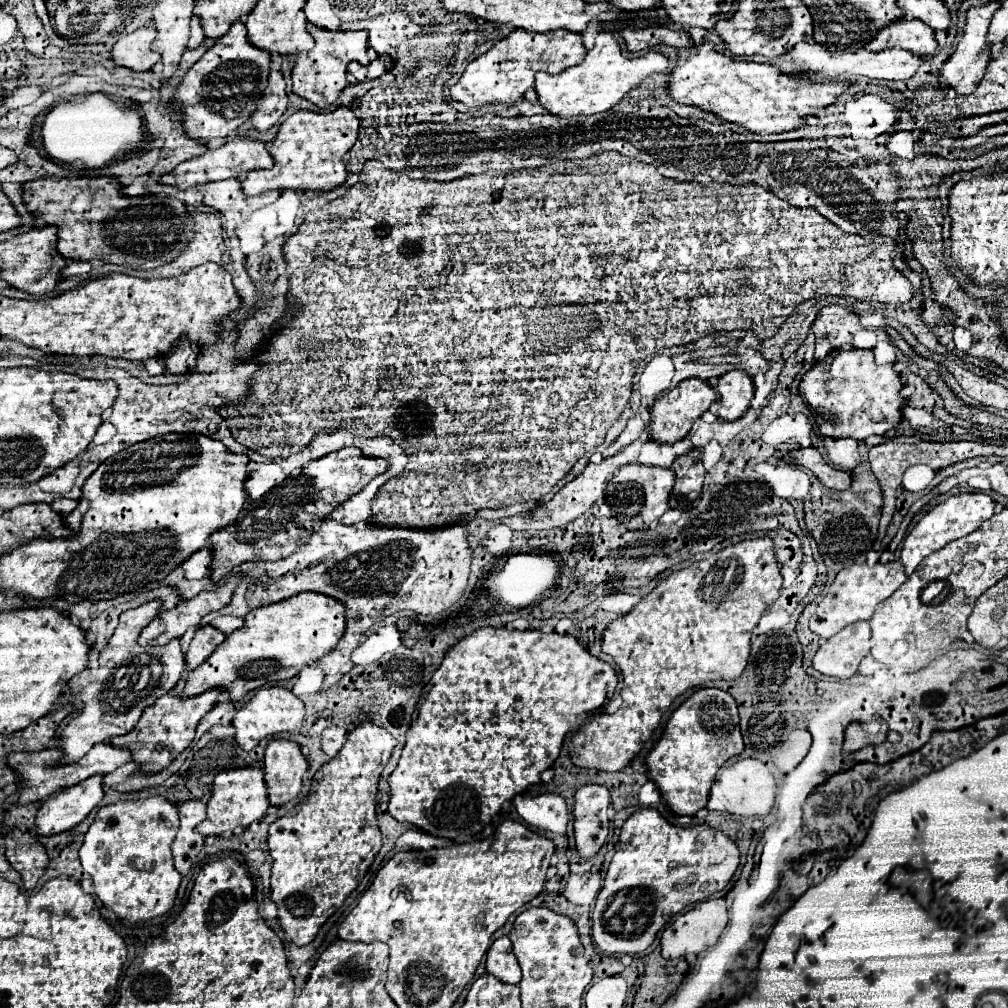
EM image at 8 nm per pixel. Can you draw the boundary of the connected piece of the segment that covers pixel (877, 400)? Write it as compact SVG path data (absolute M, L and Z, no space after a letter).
M834 350L838 352L832 360L828 362L818 362L814 364L800 380L800 396L808 402L808 406L814 410L816 422L820 426L822 436L830 438L854 438L854 440L866 440L868 436L884 436L890 428L894 428L902 414L900 408L904 406L904 400L900 398L900 376L894 372L892 364L876 364L874 362L874 352L872 350Z

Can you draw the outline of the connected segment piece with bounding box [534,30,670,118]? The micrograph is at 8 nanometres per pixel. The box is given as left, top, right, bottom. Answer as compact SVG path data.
M602 30L596 36L596 46L588 52L588 56L584 58L582 64L572 66L556 76L548 76L546 72L538 72L536 74L536 94L540 104L556 116L562 118L572 118L578 114L598 114L604 112L608 108L612 108L614 104L618 104L632 88L638 88L648 76L652 74L662 74L668 70L670 60L660 54L660 52L646 52L644 56L638 56L634 60L624 58L622 52L622 44L616 38L614 30Z

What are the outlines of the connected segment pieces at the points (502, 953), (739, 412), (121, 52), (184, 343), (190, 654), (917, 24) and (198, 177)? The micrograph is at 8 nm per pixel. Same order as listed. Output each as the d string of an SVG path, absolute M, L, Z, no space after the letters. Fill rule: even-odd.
M508 936L494 940L494 944L488 948L486 970L488 970L488 974L496 976L498 980L502 980L506 984L518 984L520 982L522 972L520 972L516 956L512 952L512 944L510 944Z
M732 370L724 374L718 380L716 390L722 398L710 406L710 412L722 420L736 420L744 416L754 398L754 382L744 370Z
M138 28L114 44L112 60L118 66L126 66L132 70L150 70L156 62L160 62L160 54L152 52L150 48L152 40L154 28Z
M182 338L176 348L166 356L166 368L172 374L184 374L188 370L188 356L192 354L192 346L188 338Z
M200 626L190 642L190 648L186 652L186 664L190 670L198 668L210 654L216 646L220 646L224 642L226 634L220 632L218 628L214 626Z
M896 20L896 24L888 24L888 28L880 28L876 36L864 44L866 50L878 52L886 48L904 48L918 56L932 56L938 48L934 40L934 30L928 28L920 20Z
M236 136L234 140L226 142L224 146L220 148L214 148L214 150L206 150L204 154L200 156L194 156L182 164L178 164L172 172L164 174L160 178L162 184L176 184L180 186L182 190L190 188L190 186L196 186L196 184L204 184L204 182L214 182L214 180L224 180L224 178L244 178L246 172L250 170L256 170L256 168L272 168L274 160L272 160L272 154L268 152L268 146L260 140L254 140L254 138L244 138L244 136Z

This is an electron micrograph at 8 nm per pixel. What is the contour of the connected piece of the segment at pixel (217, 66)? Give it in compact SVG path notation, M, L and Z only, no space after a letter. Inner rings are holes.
M222 38L206 50L204 56L186 72L172 98L184 112L186 134L202 142L216 136L232 136L256 110L268 82L270 58L268 52L252 48L248 40L226 44Z

